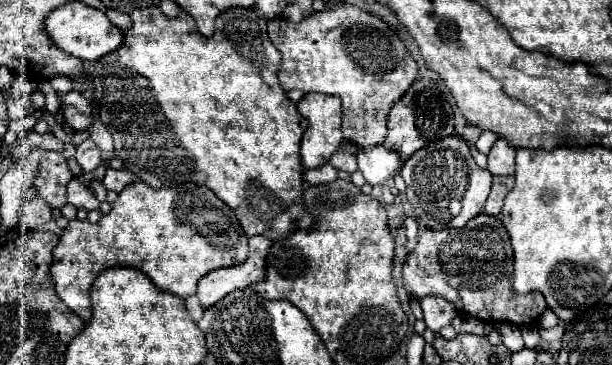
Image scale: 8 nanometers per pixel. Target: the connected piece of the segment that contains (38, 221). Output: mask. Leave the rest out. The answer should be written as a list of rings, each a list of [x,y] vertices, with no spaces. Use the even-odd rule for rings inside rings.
[[[36,196],[36,198],[22,204],[20,220],[22,220],[22,224],[26,228],[36,230],[38,226],[52,220],[52,208],[46,204],[46,200],[40,200],[40,196]]]

